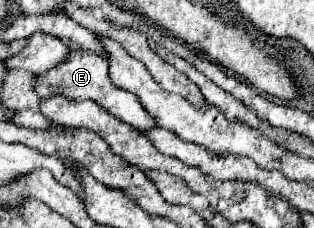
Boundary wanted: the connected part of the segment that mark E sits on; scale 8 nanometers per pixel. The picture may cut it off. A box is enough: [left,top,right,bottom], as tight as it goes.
[37,52,157,132]

